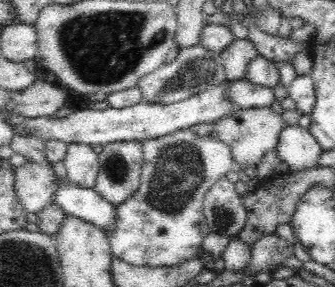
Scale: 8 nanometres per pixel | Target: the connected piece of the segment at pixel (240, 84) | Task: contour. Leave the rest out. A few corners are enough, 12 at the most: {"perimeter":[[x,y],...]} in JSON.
{"perimeter":[[231,82],[228,96],[237,109],[271,107],[273,87]]}

